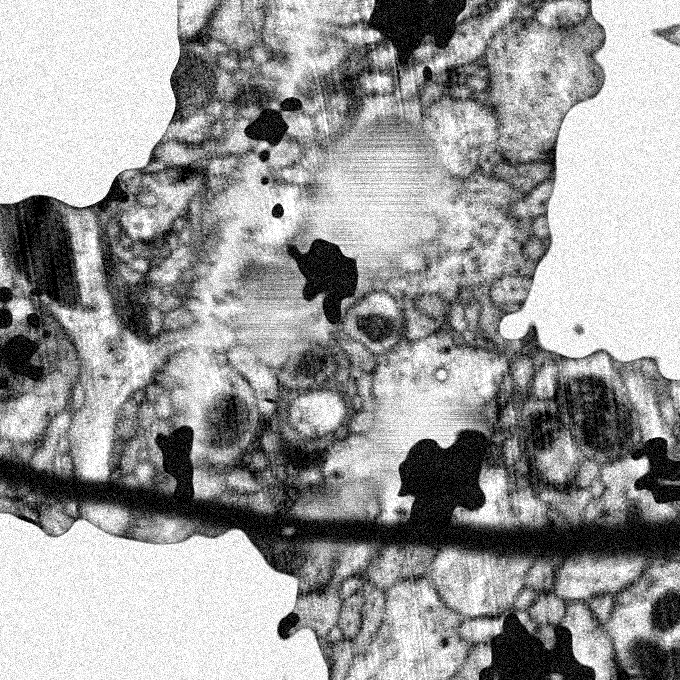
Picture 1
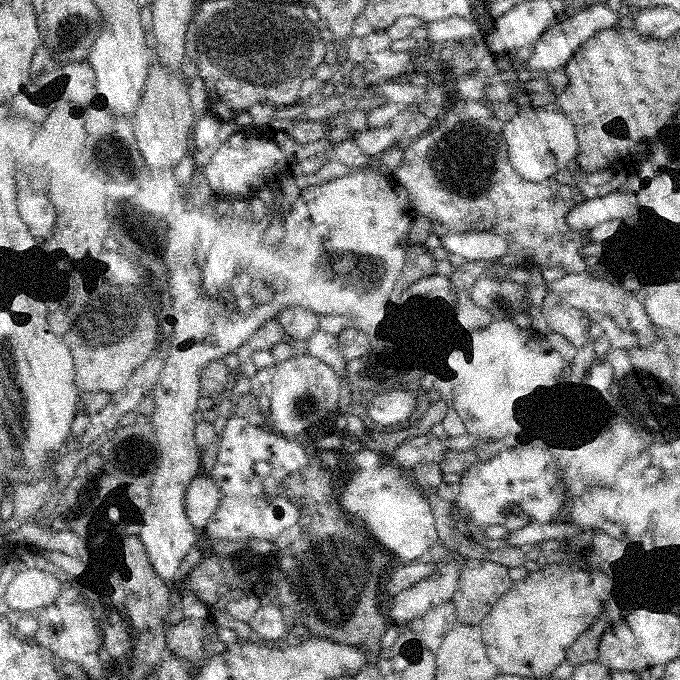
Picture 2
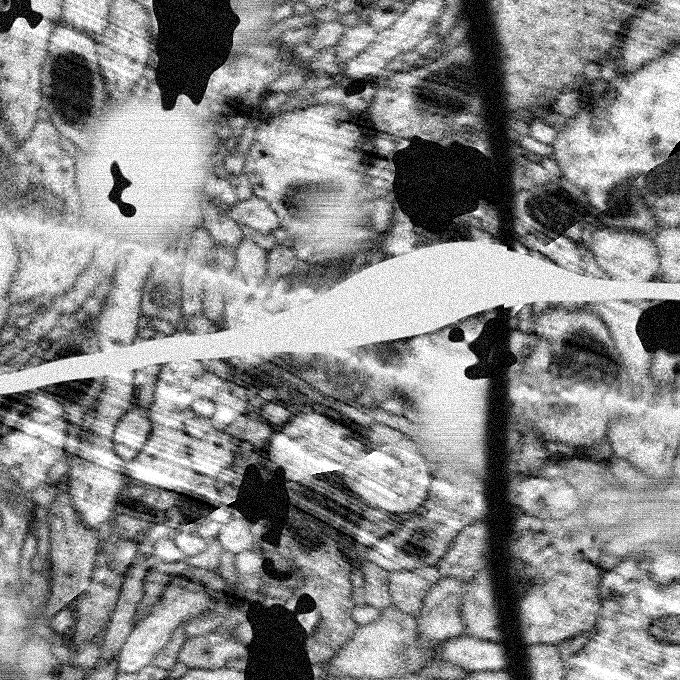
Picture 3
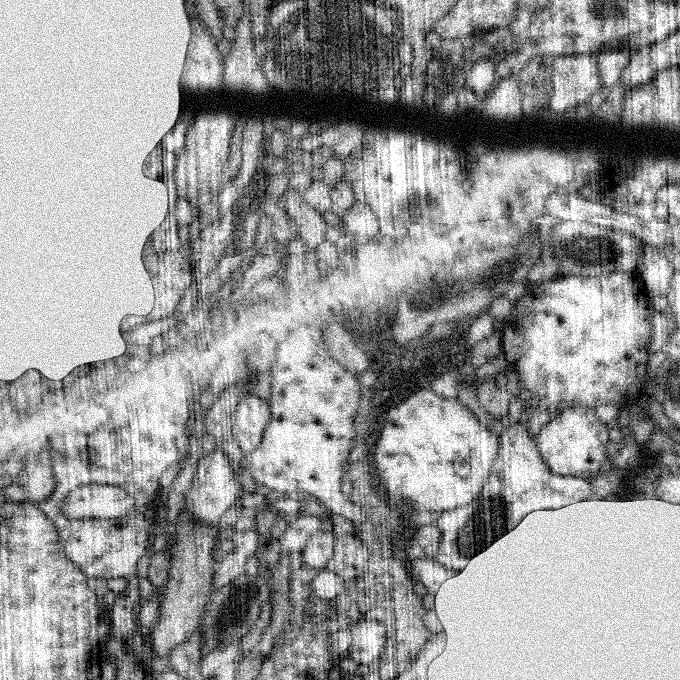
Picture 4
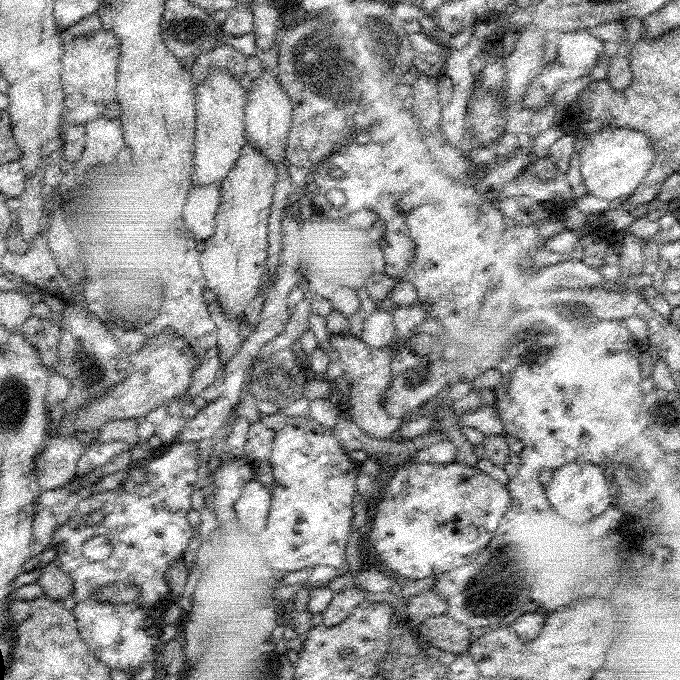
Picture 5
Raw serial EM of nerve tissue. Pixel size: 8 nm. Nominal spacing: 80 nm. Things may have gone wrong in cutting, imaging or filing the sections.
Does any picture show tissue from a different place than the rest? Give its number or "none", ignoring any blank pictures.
none

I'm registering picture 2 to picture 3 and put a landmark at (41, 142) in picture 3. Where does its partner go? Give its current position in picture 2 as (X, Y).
(111, 256)

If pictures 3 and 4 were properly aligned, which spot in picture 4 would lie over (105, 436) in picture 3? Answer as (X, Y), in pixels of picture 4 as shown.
(229, 425)

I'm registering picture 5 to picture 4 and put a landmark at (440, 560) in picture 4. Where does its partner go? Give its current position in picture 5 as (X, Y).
(456, 620)

